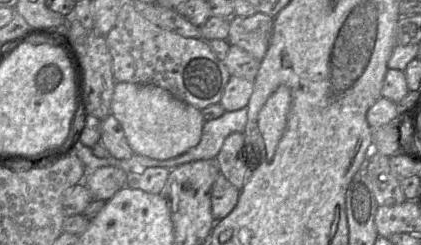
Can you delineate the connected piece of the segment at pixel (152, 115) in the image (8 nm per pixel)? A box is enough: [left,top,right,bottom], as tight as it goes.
[111,82,205,160]

